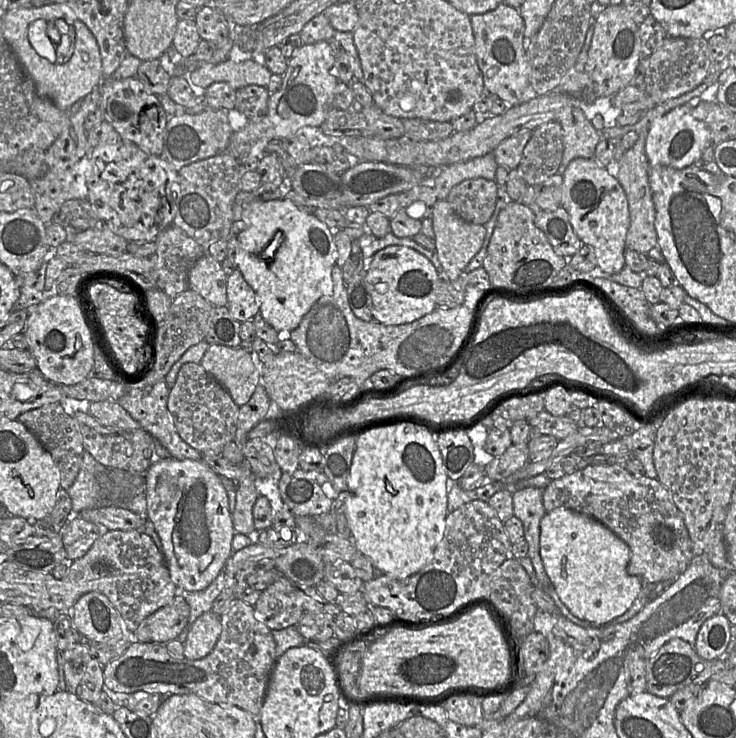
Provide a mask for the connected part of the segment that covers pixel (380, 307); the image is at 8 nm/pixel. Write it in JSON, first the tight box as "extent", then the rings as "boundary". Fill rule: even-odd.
{"extent":[365,244,439,325],"boundary":[[[395,244],[377,251],[368,261],[365,275],[373,319],[384,325],[401,325],[420,319],[437,307],[439,281],[431,261],[410,247]]]}

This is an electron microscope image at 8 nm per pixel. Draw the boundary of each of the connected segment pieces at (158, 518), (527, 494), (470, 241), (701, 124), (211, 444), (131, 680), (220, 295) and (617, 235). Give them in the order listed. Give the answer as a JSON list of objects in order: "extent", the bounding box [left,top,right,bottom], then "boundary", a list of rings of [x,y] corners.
[{"extent":[144,457,234,592],"boundary":[[[172,457],[157,459],[144,474],[147,519],[151,521],[162,543],[170,576],[181,592],[201,591],[207,588],[224,569],[230,557],[234,534],[232,514],[227,493],[215,474],[205,463]]]},{"extent":[513,487,549,586],"boundary":[[[527,487],[513,493],[514,515],[521,520],[524,528],[524,539],[528,543],[527,556],[531,559],[540,586],[549,585],[540,555],[540,523],[546,510],[543,505],[543,489]]]},{"extent":[432,199,486,281],"boundary":[[[446,199],[438,200],[435,203],[432,211],[432,223],[436,253],[439,261],[449,281],[454,281],[481,249],[486,234],[485,226],[463,220],[456,214]]]},{"extent":[645,101,712,169],"boundary":[[[697,101],[678,106],[654,119],[648,129],[645,153],[649,165],[683,169],[702,157],[704,149],[712,144],[711,132],[706,123],[697,116]]]},{"extent":[167,364,240,456],"boundary":[[[200,364],[182,365],[176,382],[170,389],[167,408],[180,437],[203,456],[221,455],[226,444],[234,441],[240,407]]]},{"extent":[103,599,278,717],"boundary":[[[234,599],[229,609],[220,616],[221,634],[210,654],[198,660],[176,659],[167,651],[165,644],[133,642],[119,658],[103,667],[104,685],[120,695],[138,691],[156,692],[160,695],[196,694],[215,703],[224,703],[246,710],[259,717],[268,688],[271,672],[278,657],[272,631],[258,618],[254,606]]]},{"extent":[188,253,228,307],"boundary":[[[204,253],[192,265],[188,274],[188,288],[198,293],[214,307],[227,306],[228,276],[221,263]]]},{"extent":[562,158,630,275],"boundary":[[[574,158],[563,176],[562,206],[582,243],[591,246],[597,265],[608,275],[620,272],[625,264],[624,250],[630,226],[629,204],[618,179],[593,158]]]}]

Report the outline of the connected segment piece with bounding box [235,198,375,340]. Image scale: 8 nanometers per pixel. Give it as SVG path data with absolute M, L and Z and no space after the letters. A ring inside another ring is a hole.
M286 198L254 201L245 207L241 220L245 228L238 234L235 263L259 299L259 313L279 332L279 340L289 338L289 332L298 327L312 306L321 297L331 294L325 304L337 309L337 324L347 321L353 323L349 325L360 327L364 331L375 327L374 323L363 321L349 311L344 282L339 284L337 279L337 287L334 287L332 269L338 258L335 231L318 219L311 210ZM278 231L284 235L283 242L275 256L266 260L262 257L262 252Z

